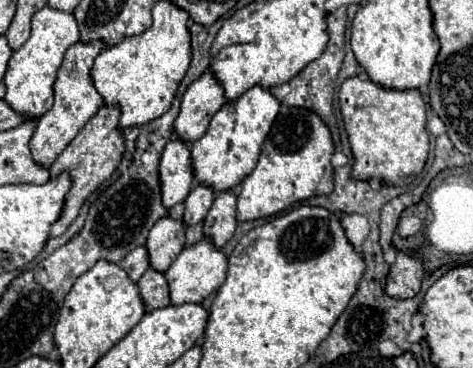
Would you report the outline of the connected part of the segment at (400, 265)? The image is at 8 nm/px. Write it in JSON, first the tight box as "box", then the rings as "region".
{"box":[386,253,424,299],"region":[[[398,253],[396,263],[390,267],[386,293],[390,297],[410,299],[420,291],[420,283],[424,279],[424,265],[420,253]]]}

